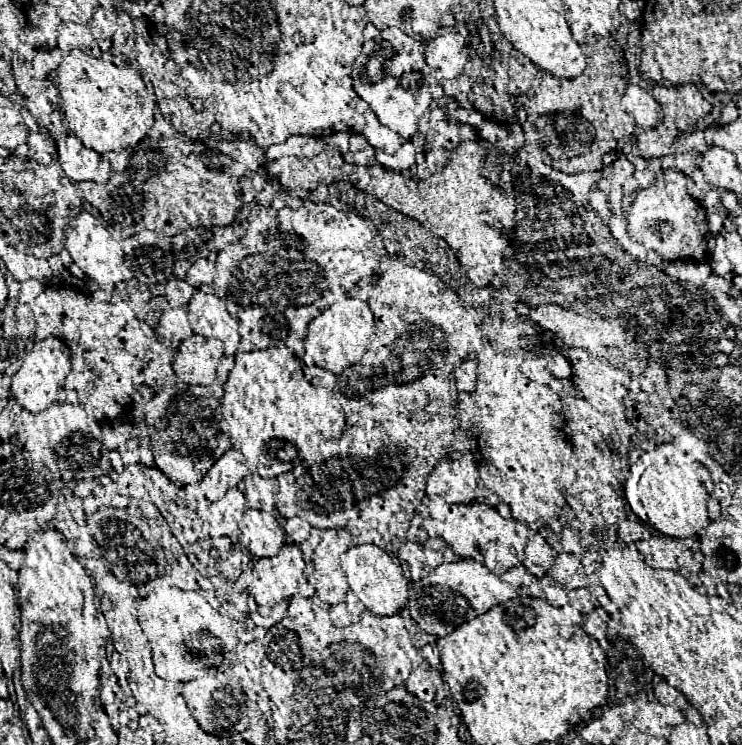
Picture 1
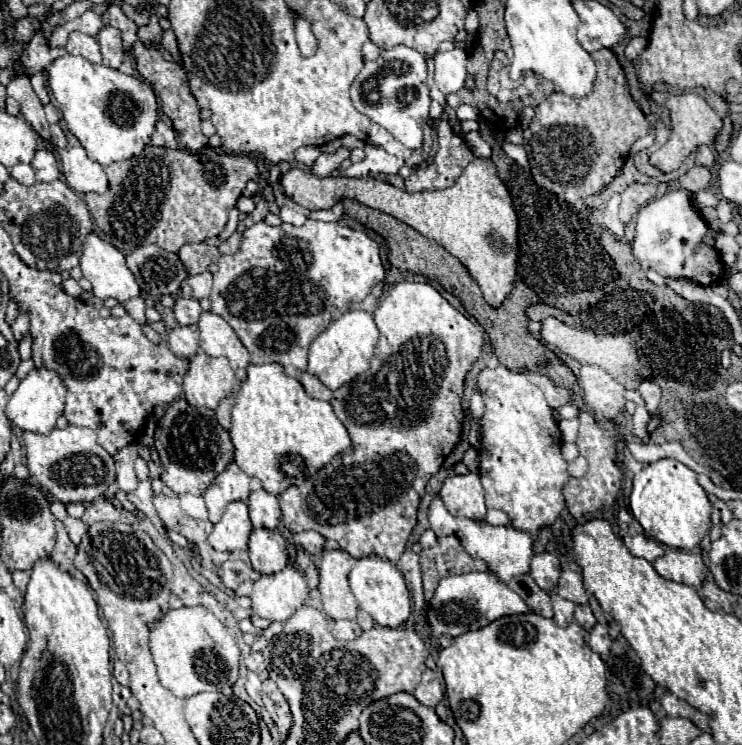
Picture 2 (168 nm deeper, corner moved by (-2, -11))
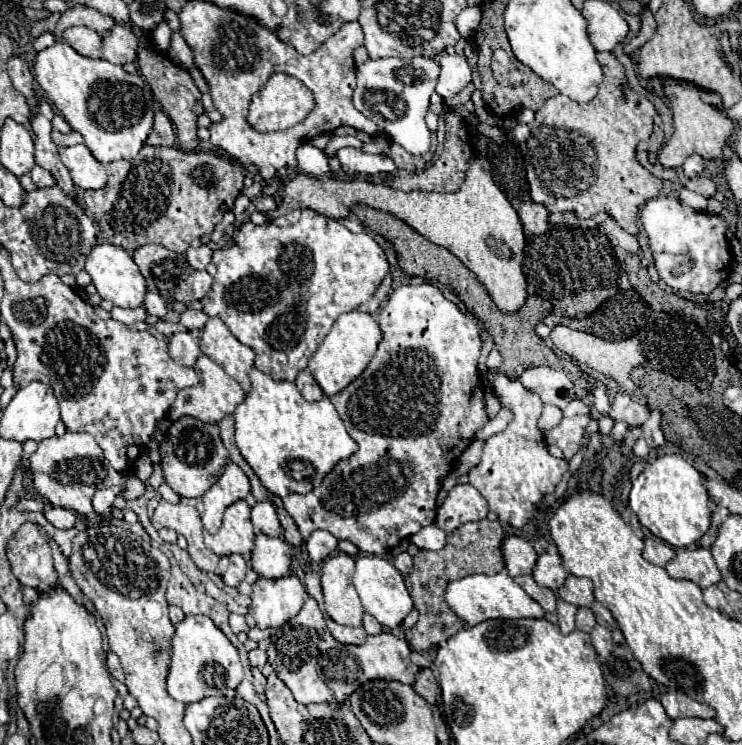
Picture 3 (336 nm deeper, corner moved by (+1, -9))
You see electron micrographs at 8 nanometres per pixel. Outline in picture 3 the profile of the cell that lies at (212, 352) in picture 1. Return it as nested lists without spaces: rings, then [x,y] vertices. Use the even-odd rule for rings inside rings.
[[[199,356],[195,370],[199,370],[201,374],[201,382],[197,388],[185,388],[177,394],[173,406],[171,406],[171,420],[179,420],[183,416],[193,416],[201,422],[209,422],[209,424],[219,424],[227,414],[233,414],[237,404],[241,404],[245,400],[245,392],[243,388],[237,384],[237,380],[233,380],[219,364],[215,364],[211,358],[207,356]]]

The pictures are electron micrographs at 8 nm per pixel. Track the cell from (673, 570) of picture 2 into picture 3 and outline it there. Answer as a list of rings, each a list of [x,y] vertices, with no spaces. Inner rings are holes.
[[[693,548],[693,550],[681,550],[677,552],[677,558],[669,562],[667,572],[671,578],[683,578],[691,580],[701,588],[709,588],[721,580],[721,572],[705,548]]]

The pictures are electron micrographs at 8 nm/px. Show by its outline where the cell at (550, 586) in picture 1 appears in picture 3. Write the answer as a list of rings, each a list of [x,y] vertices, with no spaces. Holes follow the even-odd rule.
[[[561,598],[557,600],[557,616],[559,616],[559,628],[563,634],[569,634],[575,630],[575,612],[577,606],[569,604],[569,602],[561,602]]]

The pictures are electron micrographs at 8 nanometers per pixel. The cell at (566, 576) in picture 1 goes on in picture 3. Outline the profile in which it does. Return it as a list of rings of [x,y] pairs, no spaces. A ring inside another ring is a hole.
[[[567,576],[565,584],[559,588],[559,598],[573,604],[573,606],[591,606],[595,602],[593,596],[593,582],[589,578]]]

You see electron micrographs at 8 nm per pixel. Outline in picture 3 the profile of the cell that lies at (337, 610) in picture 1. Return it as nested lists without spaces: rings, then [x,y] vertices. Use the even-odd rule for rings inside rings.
[[[327,618],[327,628],[331,636],[341,642],[341,644],[363,644],[367,640],[367,632],[363,628],[351,628],[351,626],[341,626]]]

